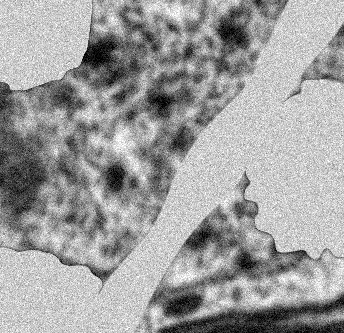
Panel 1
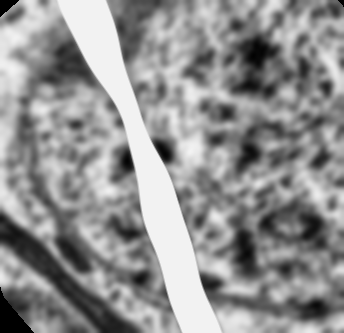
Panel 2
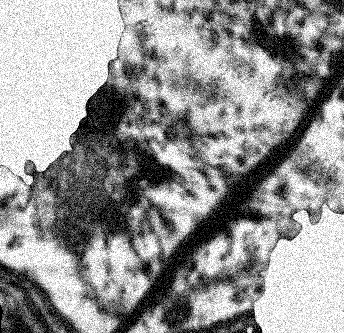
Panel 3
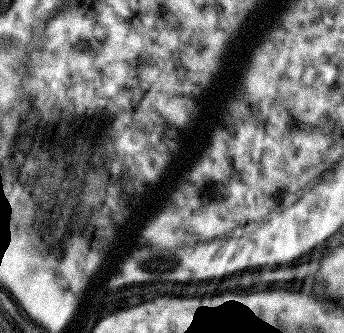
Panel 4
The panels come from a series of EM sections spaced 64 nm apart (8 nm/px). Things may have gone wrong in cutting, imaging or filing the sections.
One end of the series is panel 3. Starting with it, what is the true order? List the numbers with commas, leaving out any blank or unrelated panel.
3, 4, 1, 2

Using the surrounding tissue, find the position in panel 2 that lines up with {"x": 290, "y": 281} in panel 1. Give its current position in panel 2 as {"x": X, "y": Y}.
{"x": 150, "y": 315}

